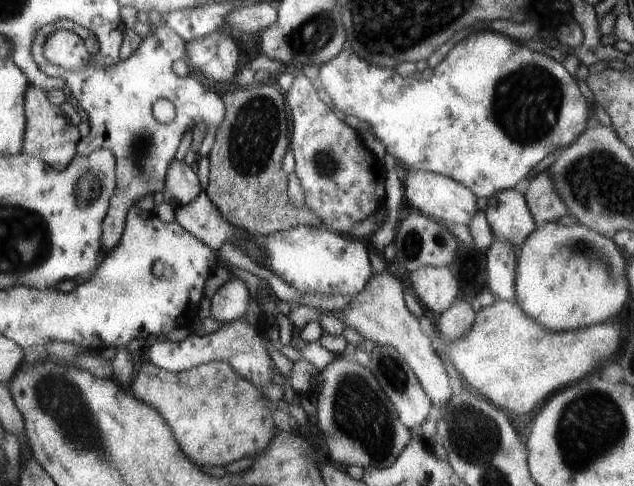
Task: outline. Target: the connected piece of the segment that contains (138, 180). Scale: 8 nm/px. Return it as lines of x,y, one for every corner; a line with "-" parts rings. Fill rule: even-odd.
62,20
61,23
43,28
34,45
33,53
38,64
50,76
62,76
72,90
73,96
87,113
91,131
78,145
80,155
92,154
100,149
113,150
119,158
117,168
117,194
111,203
109,218
105,220
106,255
110,254
125,235
129,222
129,212
142,204
146,196
154,196
156,192
166,192
167,174
171,164
176,160
178,148
184,140
184,134
205,120
209,127
202,143
201,154
210,156
217,143
218,133
227,117
225,97
208,90
200,80
192,77
181,78
174,72
174,62
188,60
189,42
180,36
171,26
166,25
141,41
137,51
118,64
101,67
90,65
83,71
69,71
52,62
44,50
49,38
55,30
68,29
78,33
84,40
88,52
97,55
101,51
99,38
89,28
76,21
-
160,98
167,98
176,106
176,118
171,123
162,123
154,116
154,104

